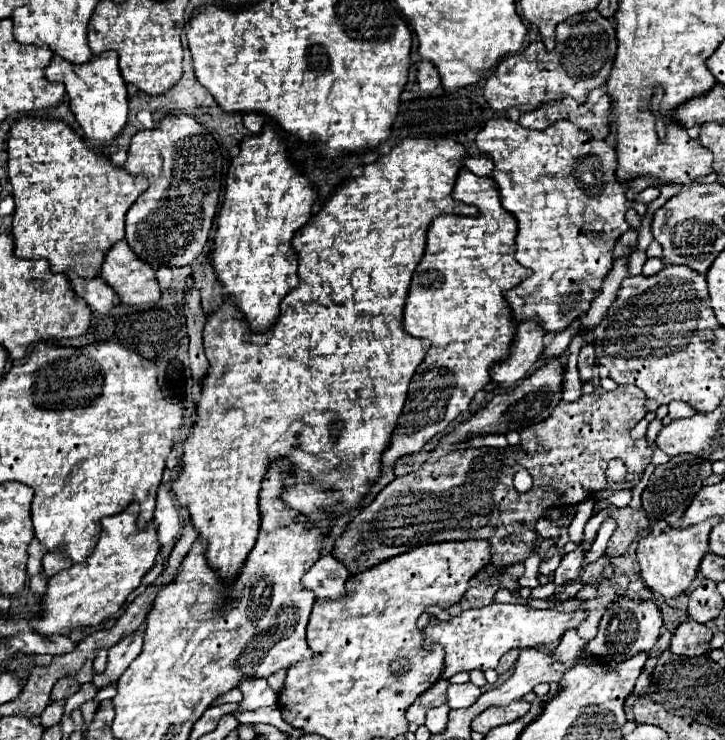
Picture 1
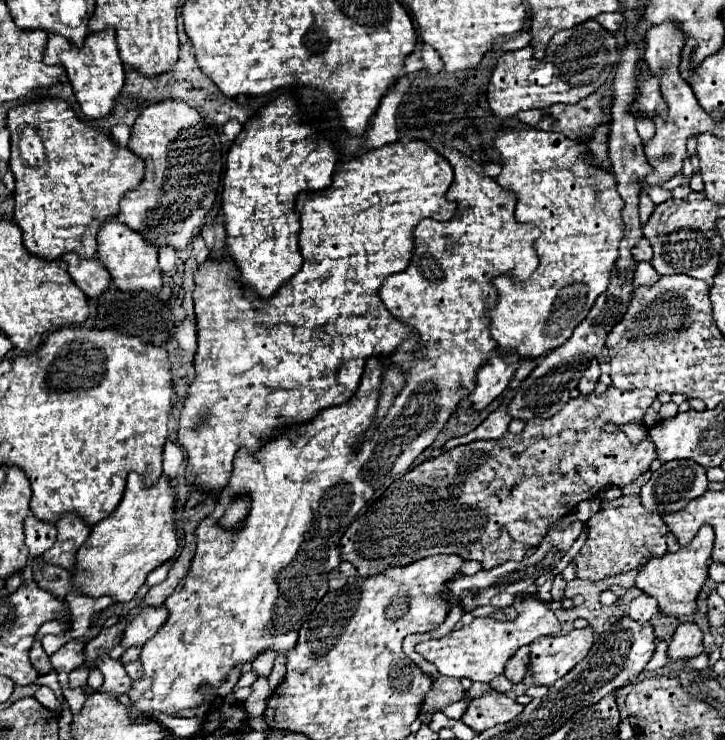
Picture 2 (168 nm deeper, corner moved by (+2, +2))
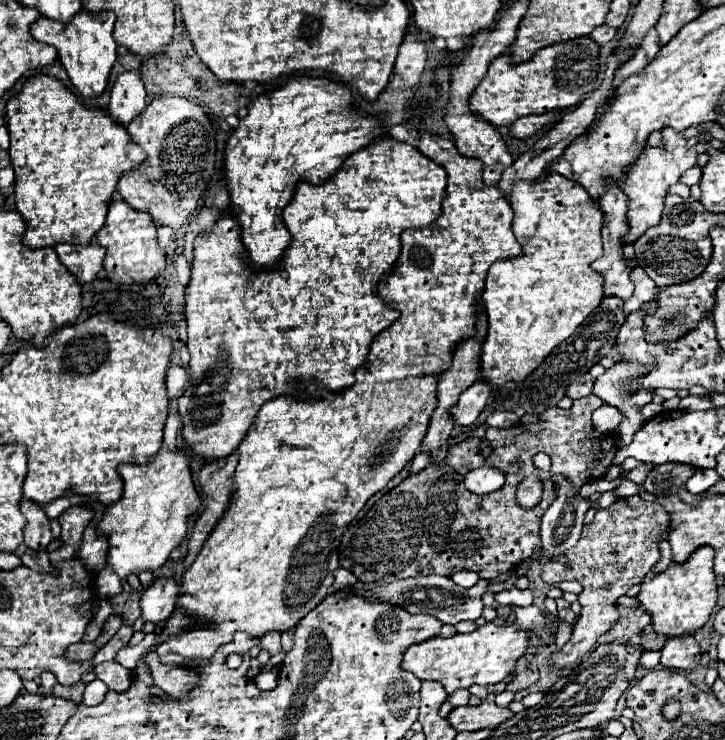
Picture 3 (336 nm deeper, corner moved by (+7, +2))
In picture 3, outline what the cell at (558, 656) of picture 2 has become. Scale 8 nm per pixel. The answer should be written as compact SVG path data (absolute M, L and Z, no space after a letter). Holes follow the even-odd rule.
M639 495L623 497L607 509L599 509L593 521L583 527L579 543L545 565L545 583L579 581L583 585L583 591L579 595L583 611L579 621L573 625L571 639L551 655L555 669L577 665L583 659L583 655L587 655L595 647L595 641L615 625L619 617L615 609L617 597L625 595L631 585L639 585L643 577L659 561L659 543L667 525L667 511L657 501L649 503Z

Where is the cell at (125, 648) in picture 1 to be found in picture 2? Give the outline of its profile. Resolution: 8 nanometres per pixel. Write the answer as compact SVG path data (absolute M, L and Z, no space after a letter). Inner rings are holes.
M146 605L140 613L140 617L136 617L136 621L130 621L126 631L124 631L124 639L122 639L122 647L134 647L134 645L144 645L150 637L156 635L156 631L160 629L160 625L164 625L164 621L168 619L168 609L164 609L164 605L160 607L152 607Z

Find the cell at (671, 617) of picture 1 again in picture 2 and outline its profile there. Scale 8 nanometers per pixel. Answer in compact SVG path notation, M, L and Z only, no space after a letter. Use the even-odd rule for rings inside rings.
M656 615L652 619L652 625L654 625L654 631L656 631L656 637L660 641L670 641L670 635L676 631L678 627L678 619L676 617L664 617L664 615Z

